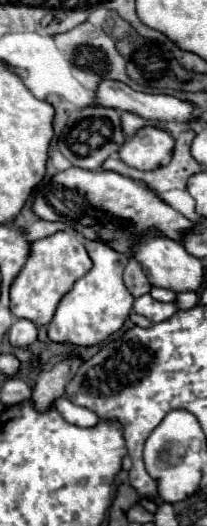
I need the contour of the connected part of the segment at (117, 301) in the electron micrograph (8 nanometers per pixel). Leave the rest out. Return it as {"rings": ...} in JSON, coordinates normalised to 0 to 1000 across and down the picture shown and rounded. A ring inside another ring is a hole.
{"rings":[[[411,458],[411,473],[449,496],[449,508],[420,523],[372,530],[353,538],[353,549],[314,557],[314,565],[285,572],[256,610],[227,618],[246,648],[362,656],[488,652],[498,644],[575,629],[633,595],[643,561],[594,542],[594,511],[623,489],[517,470],[498,458]]]}

